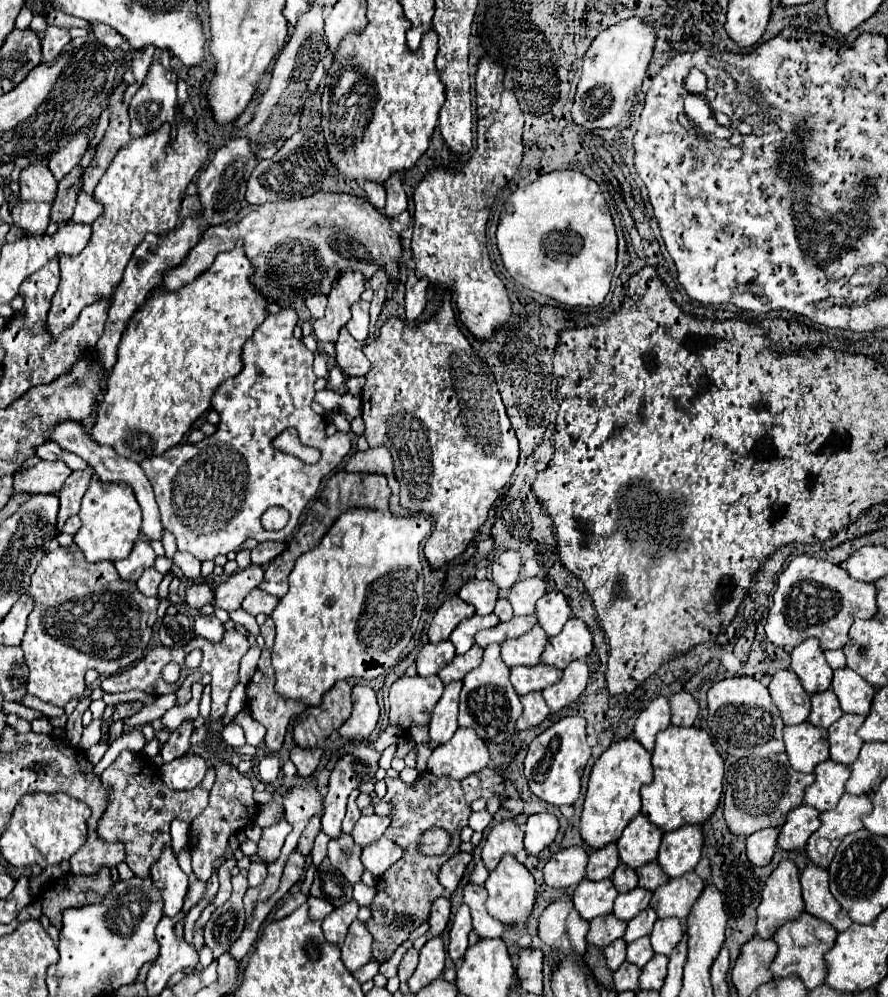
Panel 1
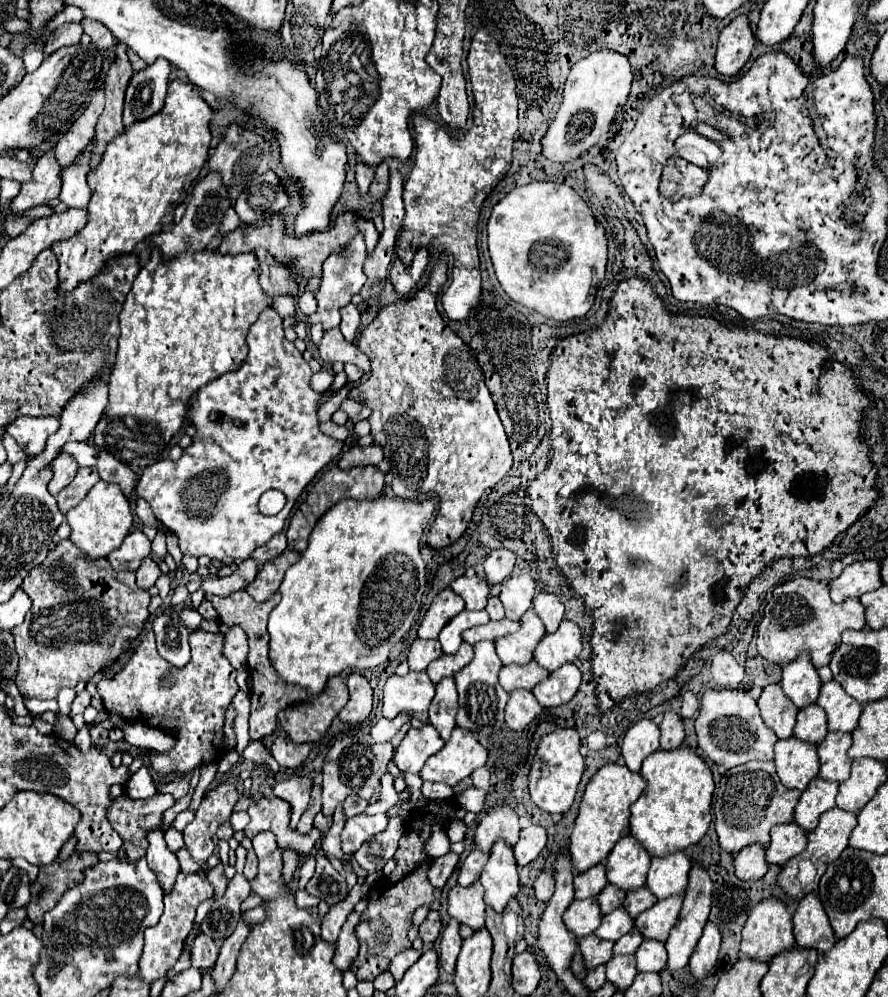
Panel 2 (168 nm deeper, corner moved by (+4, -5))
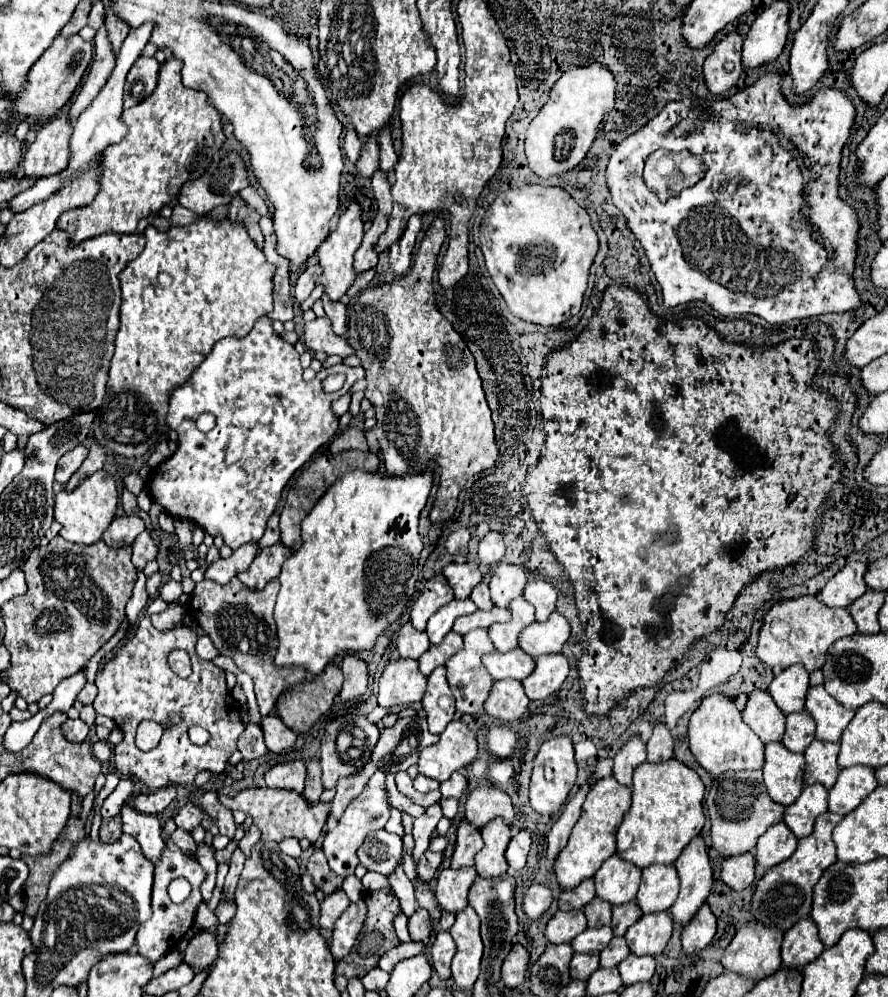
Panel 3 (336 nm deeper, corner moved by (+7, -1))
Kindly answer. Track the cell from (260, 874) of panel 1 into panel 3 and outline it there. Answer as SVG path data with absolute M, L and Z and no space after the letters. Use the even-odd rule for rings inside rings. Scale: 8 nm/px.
M251 826L247 832L245 832L245 836L241 838L241 842L239 842L239 848L243 850L243 854L249 858L249 854L251 854L251 846L259 840L259 828L257 826Z

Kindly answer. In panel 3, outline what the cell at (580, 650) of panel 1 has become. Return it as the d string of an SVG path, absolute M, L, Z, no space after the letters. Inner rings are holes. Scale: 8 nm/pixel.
M553 612L547 622L533 622L519 636L519 648L529 656L539 658L541 654L557 654L569 640L571 626L565 616Z

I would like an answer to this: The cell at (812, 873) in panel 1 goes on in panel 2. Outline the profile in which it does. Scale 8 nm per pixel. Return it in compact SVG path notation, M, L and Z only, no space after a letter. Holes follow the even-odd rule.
M808 894L804 902L798 902L798 910L792 920L794 938L800 948L814 948L818 952L826 952L836 944L828 916L824 914L824 908L814 894Z

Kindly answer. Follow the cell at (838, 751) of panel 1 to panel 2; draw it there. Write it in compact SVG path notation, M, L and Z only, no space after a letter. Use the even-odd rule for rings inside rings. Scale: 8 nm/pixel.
M828 732L826 738L818 744L818 758L820 758L820 772L818 776L830 782L844 782L850 774L852 760L848 758L848 748L852 744L850 734L836 734Z

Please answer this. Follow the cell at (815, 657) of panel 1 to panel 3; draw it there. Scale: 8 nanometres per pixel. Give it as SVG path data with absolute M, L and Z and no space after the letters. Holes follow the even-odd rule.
M789 666L769 686L769 694L783 714L799 712L805 708L805 694L809 688L809 672L803 666Z

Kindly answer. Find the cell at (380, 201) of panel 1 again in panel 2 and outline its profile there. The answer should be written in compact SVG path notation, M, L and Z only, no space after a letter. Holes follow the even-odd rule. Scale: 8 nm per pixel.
M358 158L358 162L356 162L356 166L354 166L354 172L356 172L356 182L358 182L358 188L360 188L360 192L362 194L366 194L368 192L368 184L372 182L372 168L368 166L364 166L364 162Z

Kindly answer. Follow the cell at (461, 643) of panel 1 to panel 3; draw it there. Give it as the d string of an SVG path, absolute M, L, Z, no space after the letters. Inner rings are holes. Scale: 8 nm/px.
M453 600L453 602L441 606L441 610L437 610L433 614L433 618L429 618L429 622L427 622L427 636L429 636L431 644L439 644L445 638L445 634L451 632L453 622L459 616L473 614L473 612L477 612L477 606L473 604L473 600Z

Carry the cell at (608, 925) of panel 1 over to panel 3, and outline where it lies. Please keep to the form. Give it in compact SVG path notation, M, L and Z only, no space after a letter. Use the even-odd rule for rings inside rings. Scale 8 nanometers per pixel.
M575 954L571 960L571 978L587 980L599 968L599 954Z

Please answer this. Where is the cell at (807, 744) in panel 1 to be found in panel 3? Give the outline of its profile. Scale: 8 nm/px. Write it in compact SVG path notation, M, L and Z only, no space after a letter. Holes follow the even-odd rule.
M771 742L765 746L763 776L767 792L775 802L789 806L797 800L803 790L803 772L803 754L793 754L791 750L785 750L781 742Z

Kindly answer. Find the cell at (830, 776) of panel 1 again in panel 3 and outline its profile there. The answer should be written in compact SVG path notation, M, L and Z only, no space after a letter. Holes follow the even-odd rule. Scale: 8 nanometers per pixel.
M821 784L805 786L801 796L785 808L783 822L793 830L797 838L805 838L813 832L815 818L827 810L829 792Z

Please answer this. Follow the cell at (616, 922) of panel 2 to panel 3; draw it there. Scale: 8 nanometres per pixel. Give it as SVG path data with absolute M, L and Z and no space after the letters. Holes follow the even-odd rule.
M597 926L597 928L587 928L577 938L573 938L571 946L575 952L595 952L603 950L611 938L613 938L611 926Z

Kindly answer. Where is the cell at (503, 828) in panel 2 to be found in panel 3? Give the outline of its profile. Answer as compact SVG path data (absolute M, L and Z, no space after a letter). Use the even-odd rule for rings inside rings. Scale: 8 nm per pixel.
M475 788L465 804L465 818L469 824L481 830L493 818L503 818L507 826L513 826L515 810L511 798L499 788Z

